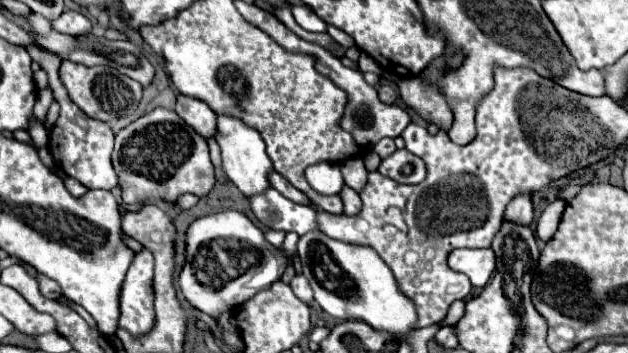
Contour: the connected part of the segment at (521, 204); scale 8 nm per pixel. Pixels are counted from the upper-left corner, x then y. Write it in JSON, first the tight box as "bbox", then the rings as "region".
{"bbox":[505,192,533,224],"region":[[[521,192],[515,196],[515,200],[509,202],[505,210],[505,218],[515,220],[519,224],[531,224],[533,220],[533,200],[529,192]]]}

